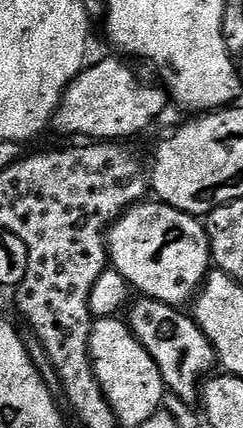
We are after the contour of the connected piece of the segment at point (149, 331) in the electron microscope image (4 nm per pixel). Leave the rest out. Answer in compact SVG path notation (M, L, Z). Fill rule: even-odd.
M150 298L137 300L130 305L125 316L131 333L145 346L153 362L157 362L166 391L175 392L171 394L184 400L187 405L194 405L194 400L196 403L200 399L201 385L216 371L215 347L195 321L194 315L187 313L186 316L182 307Z

